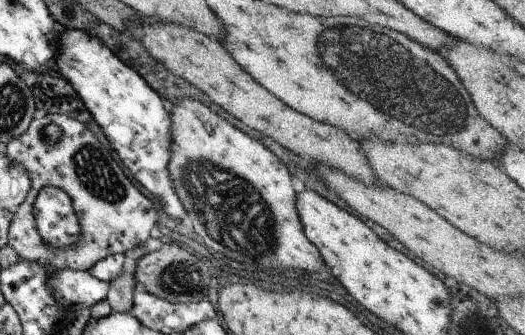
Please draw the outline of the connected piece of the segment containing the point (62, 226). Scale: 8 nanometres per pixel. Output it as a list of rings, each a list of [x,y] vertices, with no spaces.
[[[42,187],[32,208],[35,227],[48,248],[64,248],[79,242],[77,216],[63,190]]]

